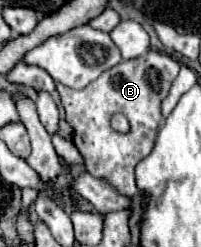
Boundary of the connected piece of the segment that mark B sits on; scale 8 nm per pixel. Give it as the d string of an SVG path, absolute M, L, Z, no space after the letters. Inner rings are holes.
M148 51L136 59L118 63L116 67L104 71L96 81L76 91L66 85L56 85L62 105L66 109L66 121L74 129L74 145L86 161L86 169L92 177L104 179L122 195L138 195L134 181L134 167L144 159L156 141L156 129L162 121L160 103L168 95L174 79L178 77L180 63L166 53ZM114 113L126 115L130 131L118 133L112 129L110 119Z

